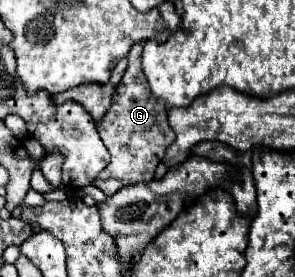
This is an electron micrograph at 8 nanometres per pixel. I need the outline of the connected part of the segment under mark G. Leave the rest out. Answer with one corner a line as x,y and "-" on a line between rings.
141,41
129,51
129,61
133,61
133,71
125,73
125,77
115,89
115,101
111,103
111,109
107,109
103,121
97,124
99,135
111,153
111,163
95,179
95,187
99,187
105,195
113,195
125,185
151,181
155,177
155,169
159,161
165,157
167,147
175,141
175,133
167,125
167,109
163,101
151,97
147,77
143,75
141,69
143,45
145,43

